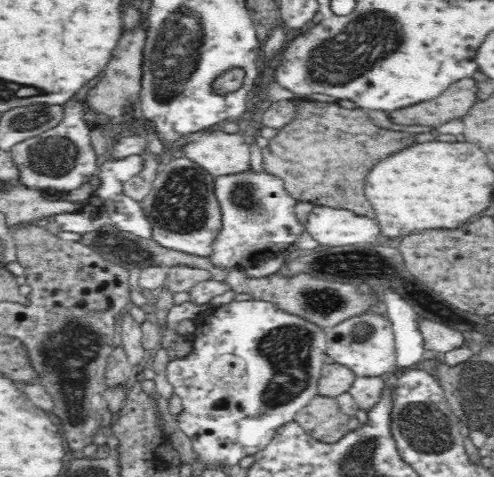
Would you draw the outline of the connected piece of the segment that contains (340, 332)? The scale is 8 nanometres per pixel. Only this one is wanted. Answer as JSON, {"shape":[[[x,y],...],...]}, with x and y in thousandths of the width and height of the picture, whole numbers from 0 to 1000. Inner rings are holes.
{"shape":[[[745,646],[725,660],[709,662],[686,679],[654,688],[660,738],[678,761],[704,769],[719,788],[775,792],[794,771],[802,748],[791,679],[777,662]]]}

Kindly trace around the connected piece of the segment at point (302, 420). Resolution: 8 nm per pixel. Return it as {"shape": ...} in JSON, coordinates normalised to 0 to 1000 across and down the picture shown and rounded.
{"shape":[[[648,828],[599,866],[595,883],[646,927],[688,922],[704,899],[704,874],[676,834]]]}

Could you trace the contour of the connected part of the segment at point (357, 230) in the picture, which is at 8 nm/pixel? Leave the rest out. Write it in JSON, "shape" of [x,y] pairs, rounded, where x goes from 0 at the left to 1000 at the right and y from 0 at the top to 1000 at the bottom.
{"shape":[[[636,430],[630,444],[619,453],[613,480],[660,520],[676,516],[702,516],[709,512],[757,507],[765,495],[765,474],[749,465],[745,455],[721,451],[700,438],[674,438],[672,434],[652,434]]]}

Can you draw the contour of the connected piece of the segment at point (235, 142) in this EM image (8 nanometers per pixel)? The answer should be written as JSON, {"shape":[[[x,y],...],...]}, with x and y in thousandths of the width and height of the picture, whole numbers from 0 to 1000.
{"shape":[[[453,275],[377,283],[370,327],[415,352],[429,369],[498,365],[508,352],[506,308],[482,281]]]}

